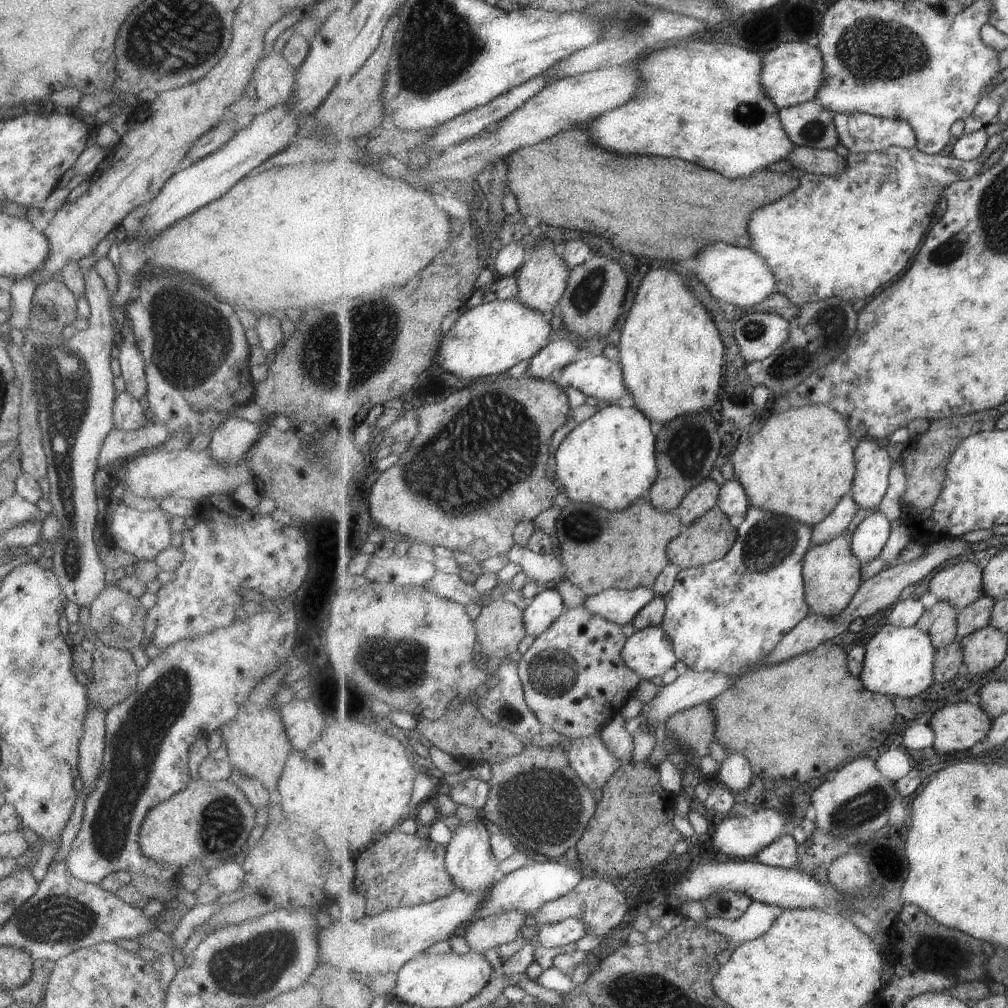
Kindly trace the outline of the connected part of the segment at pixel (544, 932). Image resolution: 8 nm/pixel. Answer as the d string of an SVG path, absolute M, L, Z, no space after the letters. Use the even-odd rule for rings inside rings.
M571 917L552 925L543 925L538 932L538 942L542 946L557 948L567 946L571 942L576 943L587 935L586 924L577 917Z

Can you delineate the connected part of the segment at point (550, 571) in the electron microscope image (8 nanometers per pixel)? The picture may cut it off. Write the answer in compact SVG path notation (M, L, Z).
M517 544L511 548L511 552L506 557L510 563L519 564L524 568L521 571L530 582L542 585L555 578L558 579L559 568L563 563L561 556L557 560L557 556L553 556L552 552L548 555L533 553L527 546L522 548Z

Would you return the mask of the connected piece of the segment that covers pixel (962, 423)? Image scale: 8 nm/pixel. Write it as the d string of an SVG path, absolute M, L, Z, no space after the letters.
M987 409L977 414L950 416L930 422L930 427L916 439L917 448L913 452L906 453L901 460L907 480L907 487L901 499L902 514L908 514L913 521L920 512L932 509L944 489L948 464L954 451L971 435L995 429L1000 418L997 409Z

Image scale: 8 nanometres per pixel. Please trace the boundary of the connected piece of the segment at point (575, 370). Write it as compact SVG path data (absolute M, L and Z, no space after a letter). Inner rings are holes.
M602 355L581 357L562 368L553 382L563 390L573 386L586 396L595 396L603 404L617 404L619 398L630 395L621 366Z

